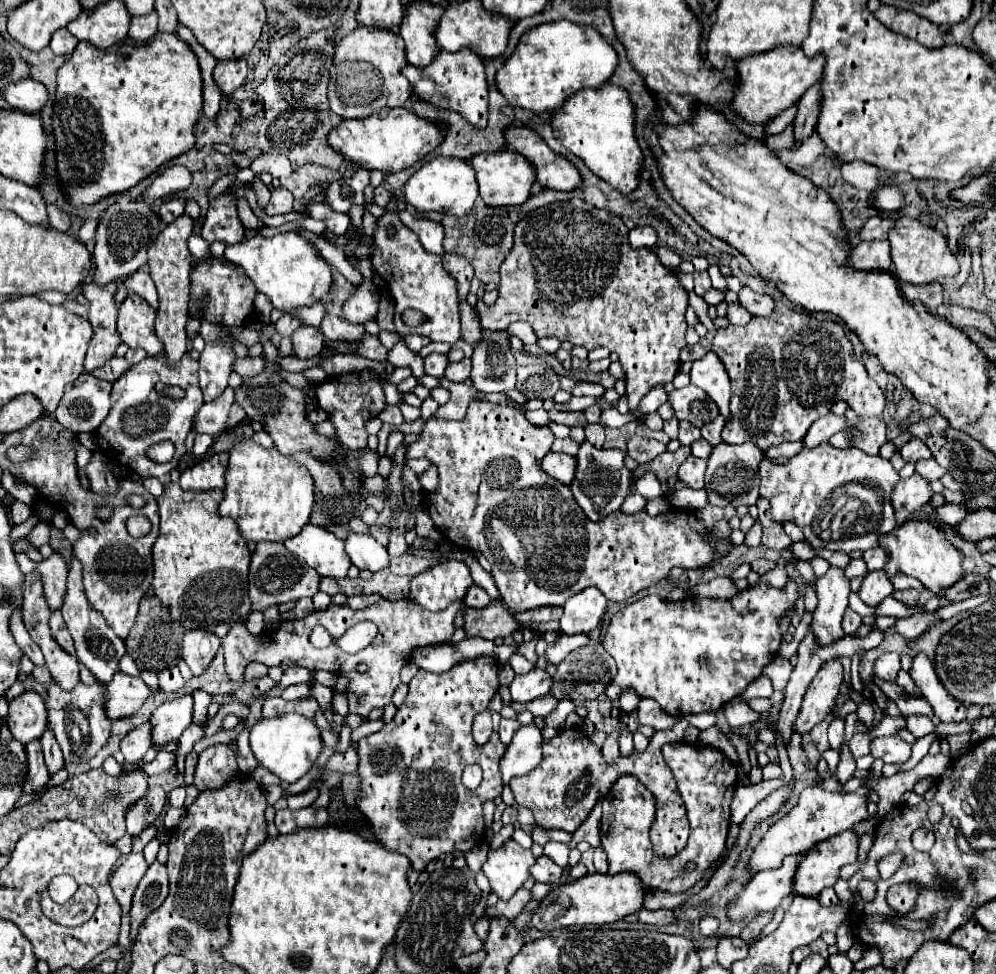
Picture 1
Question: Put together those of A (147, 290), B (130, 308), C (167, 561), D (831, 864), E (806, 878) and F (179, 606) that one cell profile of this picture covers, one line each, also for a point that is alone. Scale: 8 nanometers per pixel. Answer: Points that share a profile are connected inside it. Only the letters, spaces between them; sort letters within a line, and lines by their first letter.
A
B
C F
D E

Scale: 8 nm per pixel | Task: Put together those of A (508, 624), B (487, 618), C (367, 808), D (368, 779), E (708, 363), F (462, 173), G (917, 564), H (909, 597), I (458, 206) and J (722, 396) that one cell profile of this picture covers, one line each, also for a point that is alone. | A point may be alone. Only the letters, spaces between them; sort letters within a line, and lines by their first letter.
A B
C D
E J
F I
G
H

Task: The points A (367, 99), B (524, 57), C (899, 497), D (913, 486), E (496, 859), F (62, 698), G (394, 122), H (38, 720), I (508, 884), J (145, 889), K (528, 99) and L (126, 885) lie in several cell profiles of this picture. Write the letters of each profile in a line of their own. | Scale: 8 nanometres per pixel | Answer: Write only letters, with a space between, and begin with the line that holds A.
A
B K
C D
E I
F
G
H
J
L

